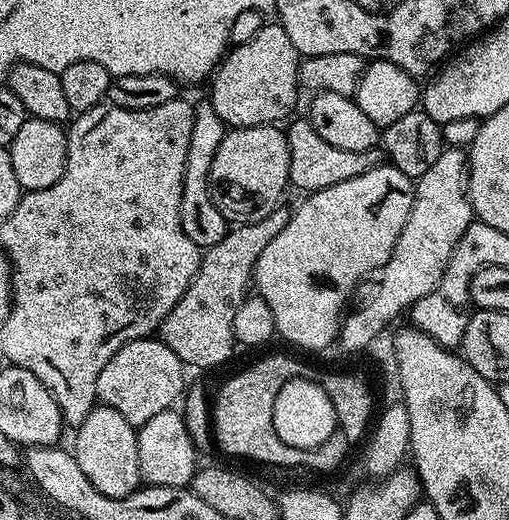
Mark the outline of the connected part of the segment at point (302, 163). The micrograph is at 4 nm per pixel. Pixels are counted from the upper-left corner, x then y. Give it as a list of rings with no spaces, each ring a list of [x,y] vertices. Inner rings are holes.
[[[294,117],[288,123],[285,130],[285,139],[291,156],[289,186],[292,189],[312,192],[331,188],[331,184],[343,184],[343,180],[355,180],[355,176],[363,176],[363,172],[374,170],[375,167],[382,165],[383,154],[380,149],[344,150],[335,148],[335,144],[327,144],[327,140],[323,140],[323,136],[319,136],[319,132],[315,132],[308,117],[296,118]]]

